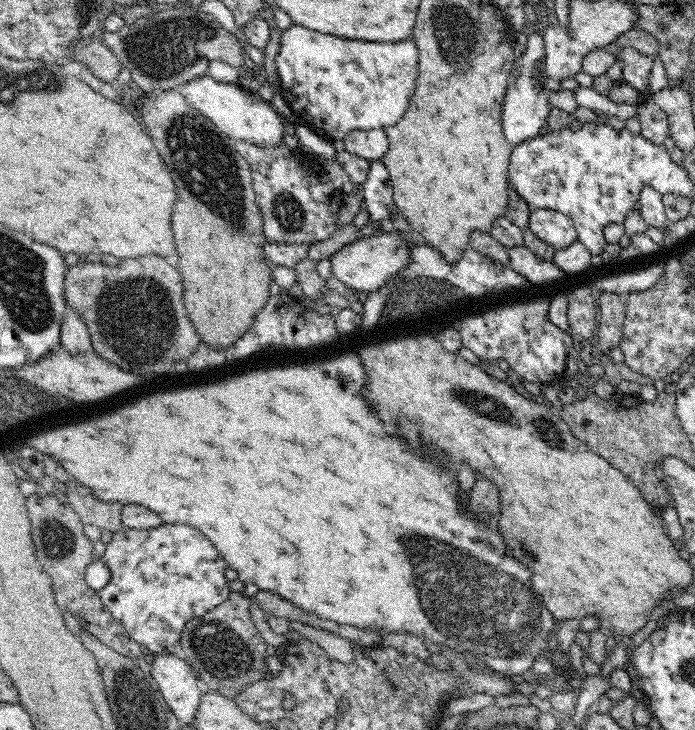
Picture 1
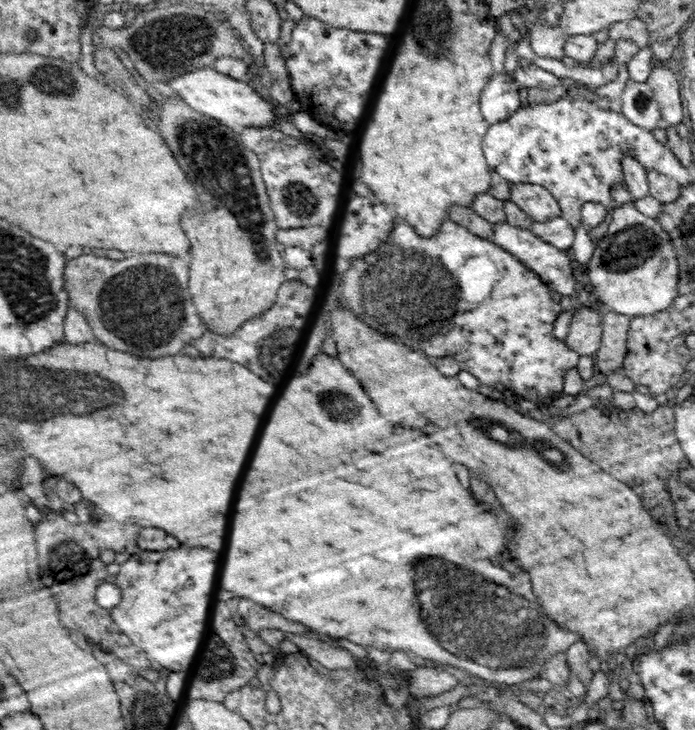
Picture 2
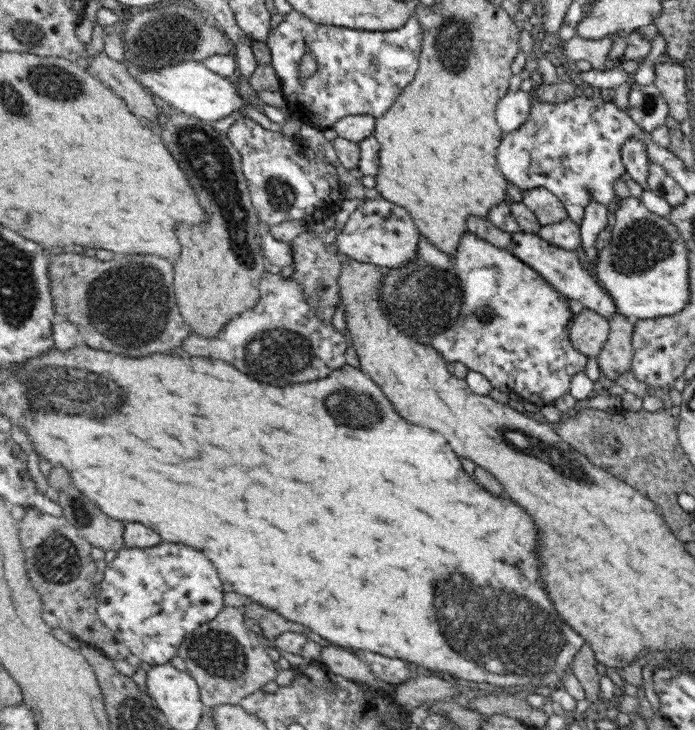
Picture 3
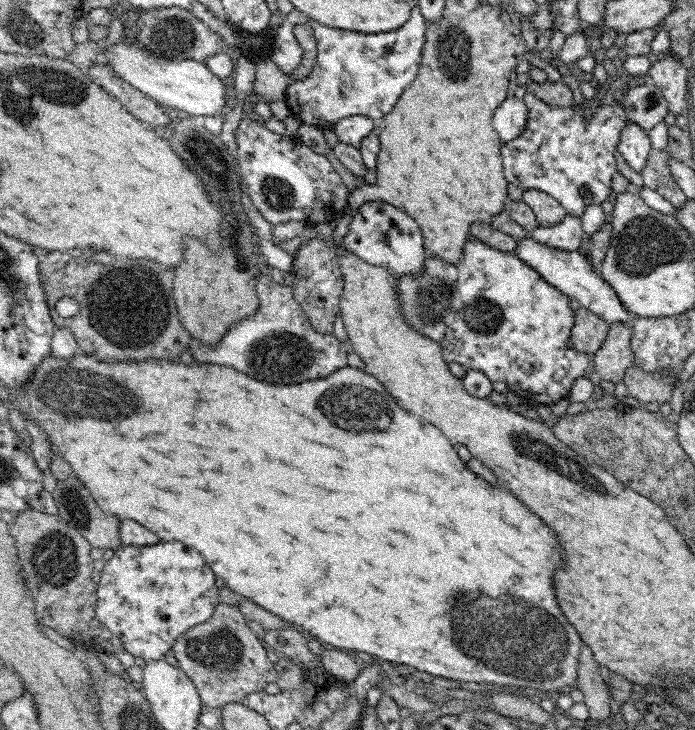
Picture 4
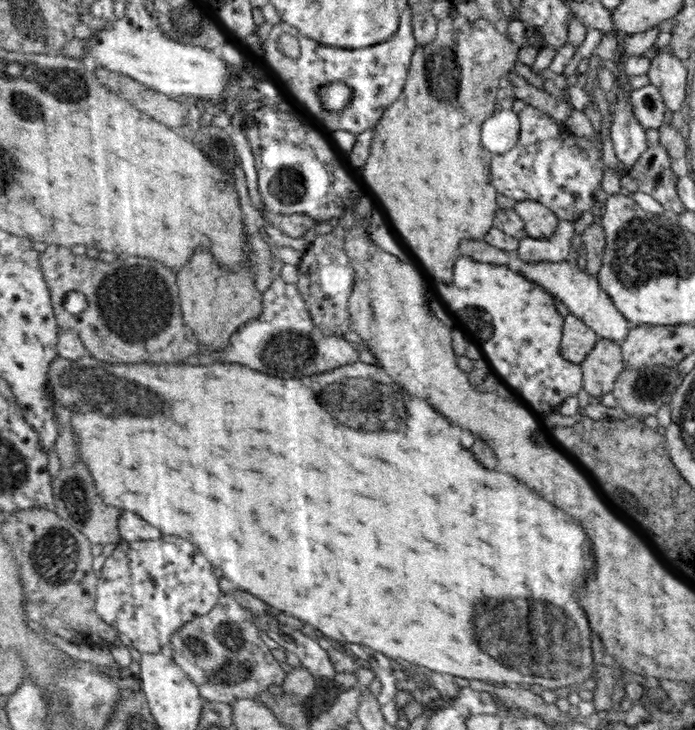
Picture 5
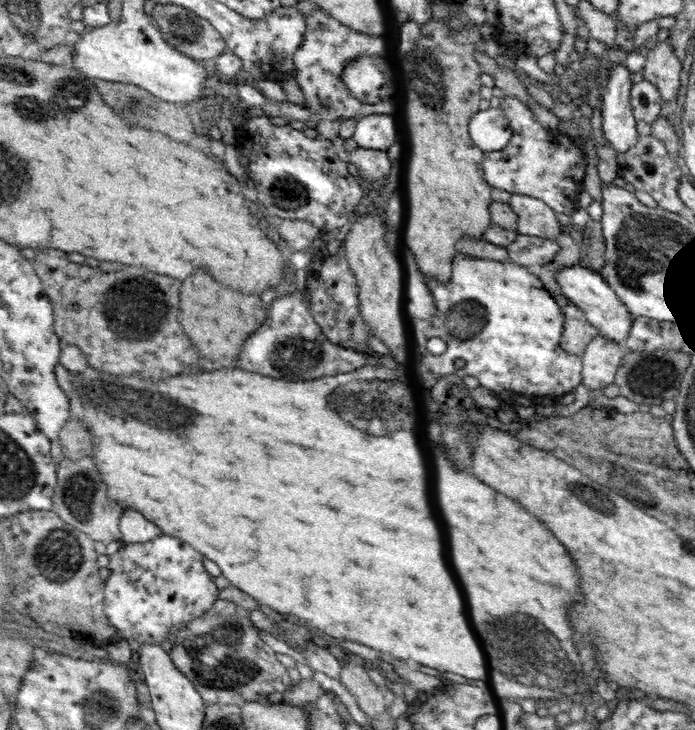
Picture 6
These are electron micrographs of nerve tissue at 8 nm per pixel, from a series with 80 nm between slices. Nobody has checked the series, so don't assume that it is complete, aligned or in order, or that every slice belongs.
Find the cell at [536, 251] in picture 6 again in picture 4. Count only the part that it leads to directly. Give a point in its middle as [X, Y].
[568, 235]

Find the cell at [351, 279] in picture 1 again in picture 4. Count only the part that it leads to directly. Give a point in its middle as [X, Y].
[381, 234]

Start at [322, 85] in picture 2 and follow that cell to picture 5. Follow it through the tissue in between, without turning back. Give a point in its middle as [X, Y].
[378, 74]

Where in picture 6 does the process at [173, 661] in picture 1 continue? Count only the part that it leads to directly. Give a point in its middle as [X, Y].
[177, 702]

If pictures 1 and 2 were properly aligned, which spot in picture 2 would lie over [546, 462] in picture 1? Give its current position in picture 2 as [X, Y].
[543, 475]

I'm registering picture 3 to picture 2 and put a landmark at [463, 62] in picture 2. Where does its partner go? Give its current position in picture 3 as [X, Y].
[482, 68]

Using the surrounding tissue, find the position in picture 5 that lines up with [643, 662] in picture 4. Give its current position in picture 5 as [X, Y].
[654, 652]

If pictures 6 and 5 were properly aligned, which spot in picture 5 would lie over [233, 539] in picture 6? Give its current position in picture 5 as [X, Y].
[230, 535]

